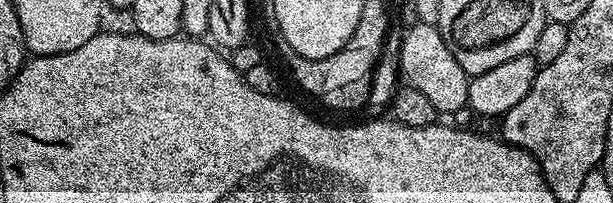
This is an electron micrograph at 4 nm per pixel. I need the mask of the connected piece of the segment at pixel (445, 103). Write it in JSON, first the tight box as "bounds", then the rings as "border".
{"bounds":[401,22,470,114],"border":[[[417,22],[414,25],[401,40],[401,72],[409,79],[406,80],[408,87],[422,92],[439,114],[452,114],[460,107],[468,105],[467,90],[470,77],[465,75],[463,66],[455,62],[455,54],[451,54],[436,24]]]}

